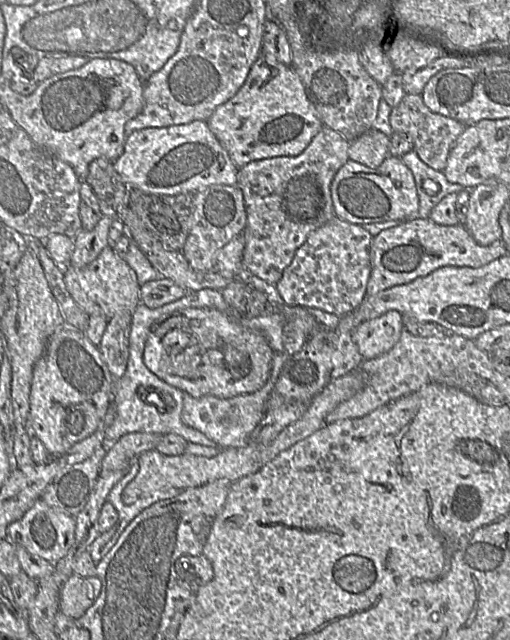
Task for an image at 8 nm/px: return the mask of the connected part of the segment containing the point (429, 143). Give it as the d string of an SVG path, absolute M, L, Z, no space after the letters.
M406 94L401 102L392 108L389 121L394 132L401 132L412 138L413 150L419 158L437 171L445 169L452 146L466 128L457 120L432 112L418 94Z

